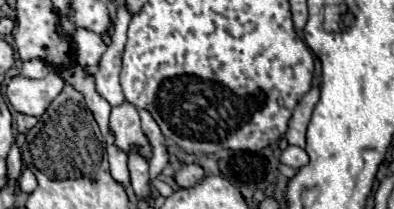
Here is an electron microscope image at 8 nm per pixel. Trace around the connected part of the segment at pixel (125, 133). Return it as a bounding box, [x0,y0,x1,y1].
[110,103,150,157]

